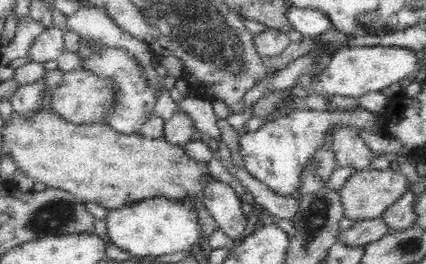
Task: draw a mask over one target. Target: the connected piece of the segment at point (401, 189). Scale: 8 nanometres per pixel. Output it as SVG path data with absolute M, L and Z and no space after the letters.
M370 170L355 171L341 188L343 207L345 207L346 224L363 219L378 219L391 208L401 196L409 191L409 178L400 170Z

